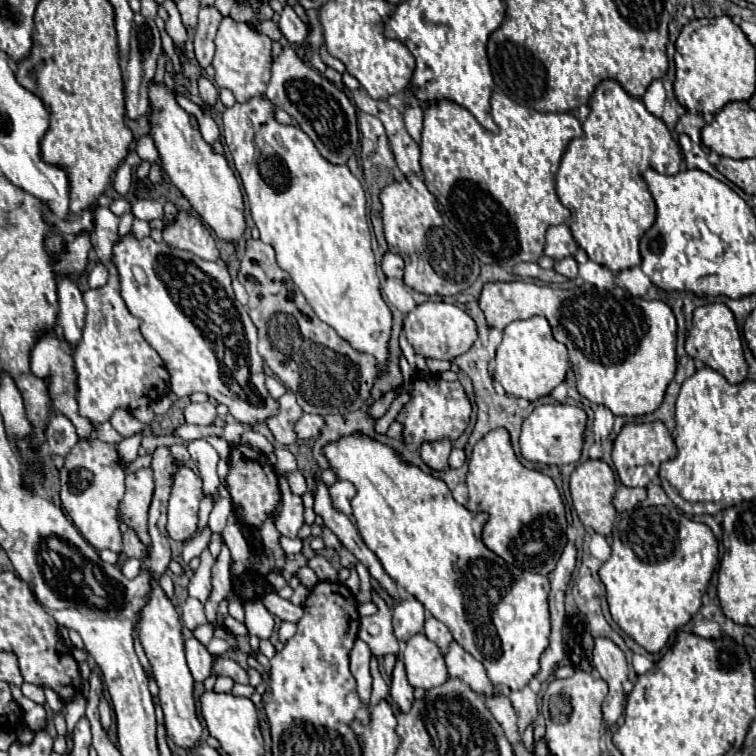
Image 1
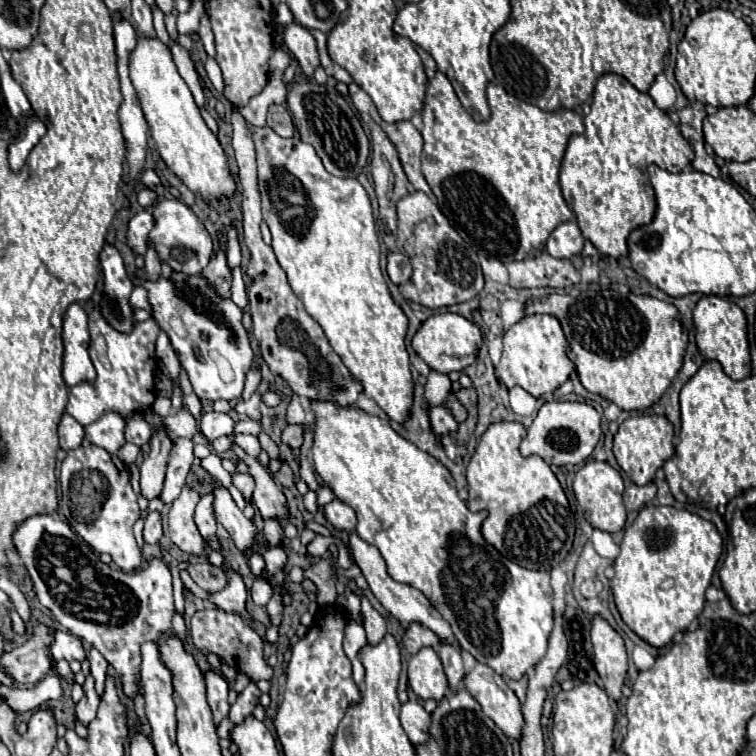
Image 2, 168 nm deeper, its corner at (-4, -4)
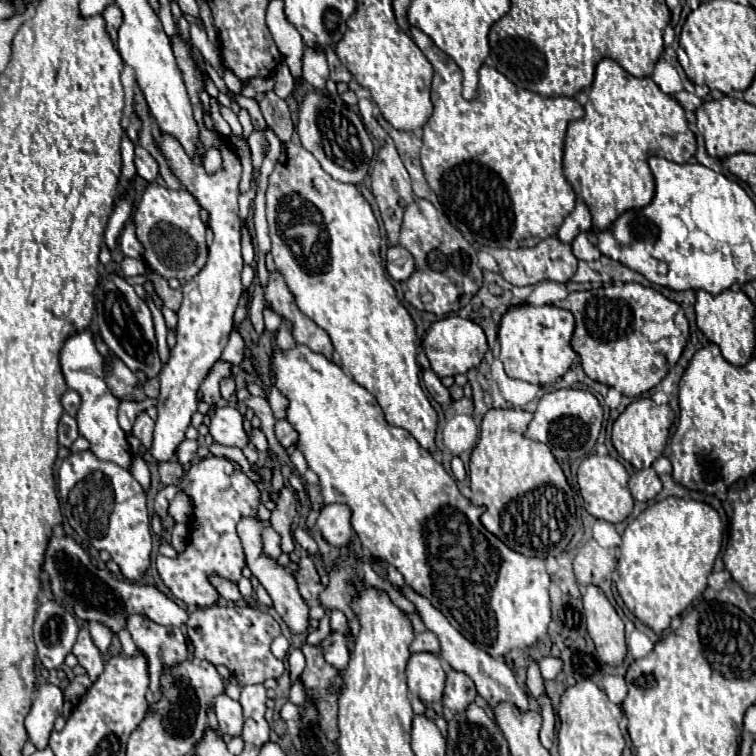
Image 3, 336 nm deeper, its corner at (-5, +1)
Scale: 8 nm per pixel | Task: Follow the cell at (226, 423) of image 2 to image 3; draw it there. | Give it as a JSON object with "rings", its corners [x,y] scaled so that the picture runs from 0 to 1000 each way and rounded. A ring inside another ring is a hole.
{"rings":[[[286,538],[278,557],[278,575],[291,589],[310,589],[323,594],[328,589],[328,575],[320,567],[323,552],[310,538]]]}

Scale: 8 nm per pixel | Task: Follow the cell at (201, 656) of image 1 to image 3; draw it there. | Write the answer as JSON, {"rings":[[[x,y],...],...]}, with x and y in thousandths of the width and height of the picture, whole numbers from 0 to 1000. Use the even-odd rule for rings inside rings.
{"rings":[[[291,917],[291,919],[286,919],[283,935],[286,935],[286,948],[288,948],[291,967],[315,975],[317,967],[320,967],[320,956],[323,956],[320,954],[320,935],[317,935],[317,930],[304,925],[302,919]]]}

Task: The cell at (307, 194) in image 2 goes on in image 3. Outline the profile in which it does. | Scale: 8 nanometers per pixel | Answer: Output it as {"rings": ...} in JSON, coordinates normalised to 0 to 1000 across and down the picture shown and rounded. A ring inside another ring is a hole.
{"rings":[[[373,189],[373,202],[354,237],[352,287],[360,316],[360,337],[365,356],[373,358],[392,403],[402,417],[415,422],[439,448],[450,483],[474,509],[487,515],[503,533],[511,557],[534,565],[561,594],[577,597],[577,544],[561,522],[553,501],[550,480],[550,433],[537,406],[524,396],[503,343],[503,303],[489,269],[471,245],[439,237],[399,192]]]}

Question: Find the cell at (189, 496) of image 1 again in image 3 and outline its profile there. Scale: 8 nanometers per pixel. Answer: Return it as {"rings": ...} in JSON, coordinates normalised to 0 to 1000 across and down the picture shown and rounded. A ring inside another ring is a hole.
{"rings":[[[238,649],[225,665],[225,681],[233,692],[249,692],[249,684],[254,684],[254,663],[249,663],[243,649]]]}

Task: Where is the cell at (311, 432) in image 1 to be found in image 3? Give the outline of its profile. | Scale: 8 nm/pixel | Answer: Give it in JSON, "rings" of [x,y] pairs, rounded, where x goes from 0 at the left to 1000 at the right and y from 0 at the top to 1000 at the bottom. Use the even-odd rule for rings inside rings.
{"rings":[[[378,554],[365,557],[365,578],[368,578],[368,583],[370,583],[376,591],[384,591],[384,589],[389,589],[389,586],[394,583],[392,567],[389,567]]]}

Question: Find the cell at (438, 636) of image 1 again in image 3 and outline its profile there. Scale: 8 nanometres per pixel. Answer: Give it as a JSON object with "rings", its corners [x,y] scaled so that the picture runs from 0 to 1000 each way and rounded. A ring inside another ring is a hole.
{"rings":[[[595,885],[590,893],[590,911],[587,911],[587,930],[595,940],[614,940],[619,930],[630,922],[630,909],[616,890]]]}

